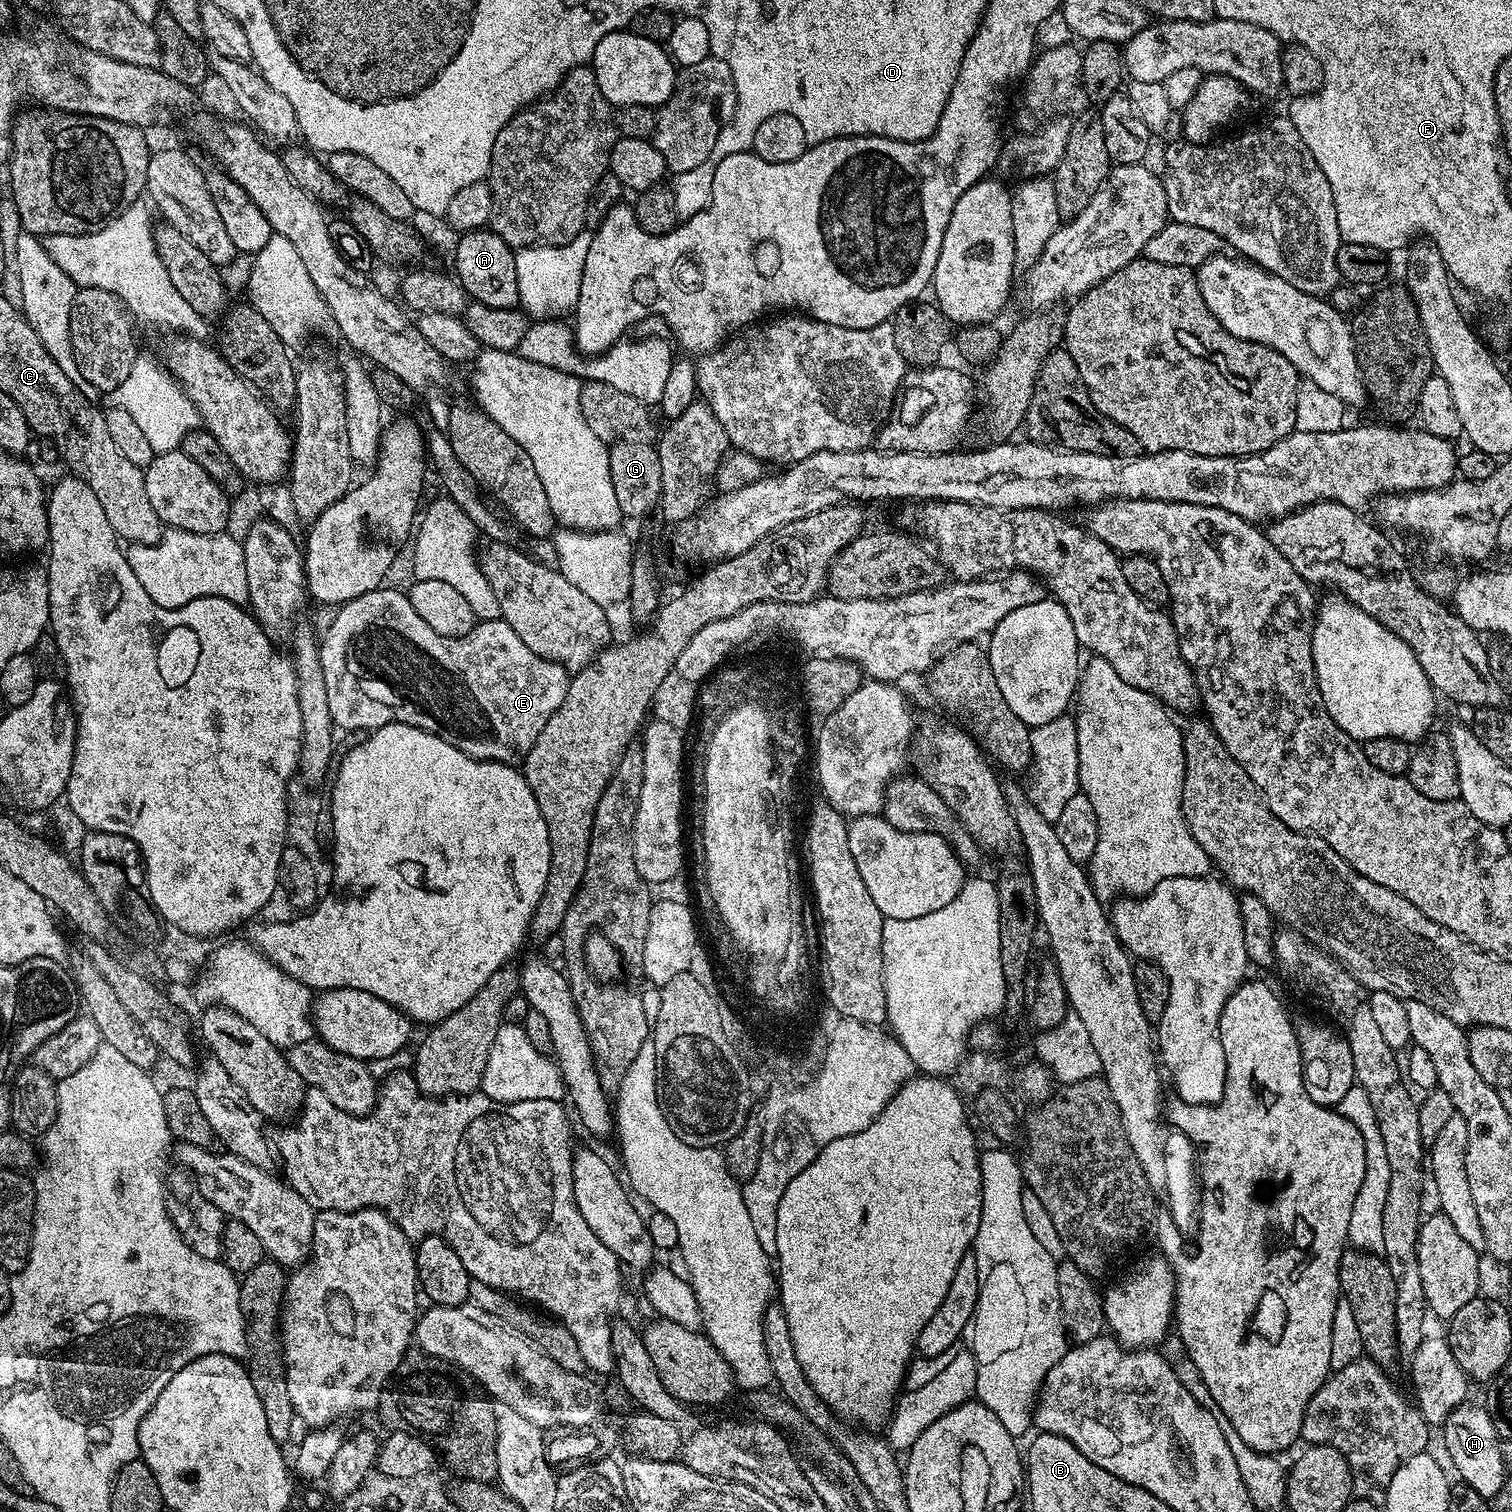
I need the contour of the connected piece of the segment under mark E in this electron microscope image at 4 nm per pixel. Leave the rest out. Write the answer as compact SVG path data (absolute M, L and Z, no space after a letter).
M383 586L346 601L339 605L335 612L336 617L329 622L328 629L324 632L324 640L322 636L319 645L322 678L326 678L326 702L330 702L330 718L337 729L345 728L348 732L363 733L365 730L381 728L387 724L409 724L442 738L442 742L450 742L450 746L458 746L462 754L470 754L476 760L497 760L499 764L512 764L528 755L542 726L546 726L550 714L554 714L554 710L558 710L558 706L562 706L566 698L570 679L568 669L553 660L534 654L534 650L530 650L530 646L526 646L526 642L522 642L522 638L518 638L518 634L514 634L514 630L510 630L508 623L502 619L481 620L473 626L470 634L465 636L443 636L430 630L430 626L426 626L426 622L418 618L418 610L414 610L405 593Z

